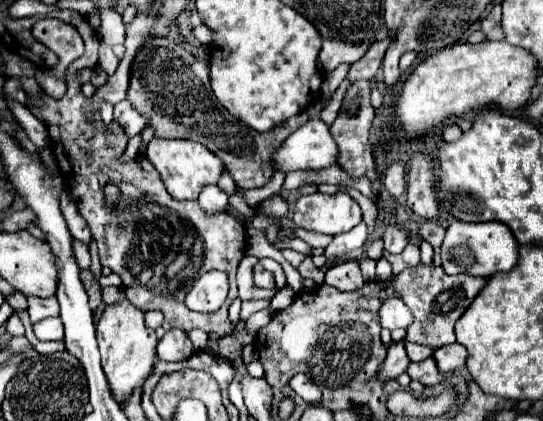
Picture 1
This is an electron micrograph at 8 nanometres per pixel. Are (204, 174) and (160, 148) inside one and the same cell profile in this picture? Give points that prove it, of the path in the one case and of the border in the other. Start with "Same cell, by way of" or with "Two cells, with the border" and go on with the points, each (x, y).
Same cell, by way of (180, 163)

